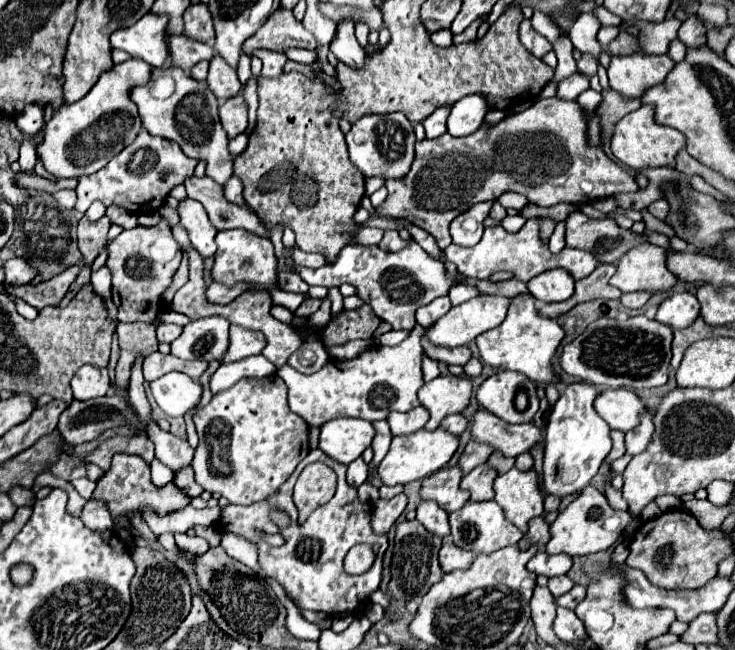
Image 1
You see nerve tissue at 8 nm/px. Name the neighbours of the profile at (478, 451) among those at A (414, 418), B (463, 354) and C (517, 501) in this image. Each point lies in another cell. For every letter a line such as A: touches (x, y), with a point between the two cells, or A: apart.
A: apart
B: apart
C: apart

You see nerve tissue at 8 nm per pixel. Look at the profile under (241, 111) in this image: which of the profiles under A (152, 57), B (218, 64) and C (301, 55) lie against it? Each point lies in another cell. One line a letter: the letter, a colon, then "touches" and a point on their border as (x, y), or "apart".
A: apart
B: touches (230, 98)
C: apart

